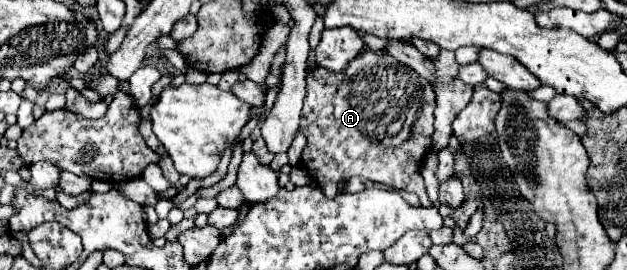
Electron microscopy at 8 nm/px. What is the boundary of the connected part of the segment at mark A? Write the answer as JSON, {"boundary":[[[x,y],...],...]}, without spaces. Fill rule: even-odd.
{"boundary":[[[363,53],[351,61],[343,73],[331,73],[317,67],[307,75],[307,97],[299,127],[307,137],[307,145],[301,153],[301,165],[323,187],[327,197],[337,195],[339,181],[359,175],[393,189],[417,193],[421,205],[431,207],[419,173],[419,161],[423,161],[431,149],[433,111],[435,93],[429,81],[387,53]],[[399,87],[403,87],[403,95],[395,95]],[[411,101],[415,101],[415,107]],[[391,103],[397,133],[391,133]]]}

